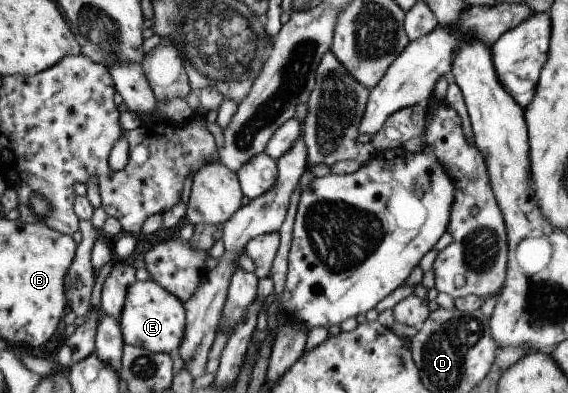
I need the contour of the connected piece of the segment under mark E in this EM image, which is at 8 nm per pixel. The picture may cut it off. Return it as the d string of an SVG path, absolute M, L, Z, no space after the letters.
M136 281L128 286L117 319L124 344L147 349L149 352L175 351L184 333L185 309L171 293L154 281Z

